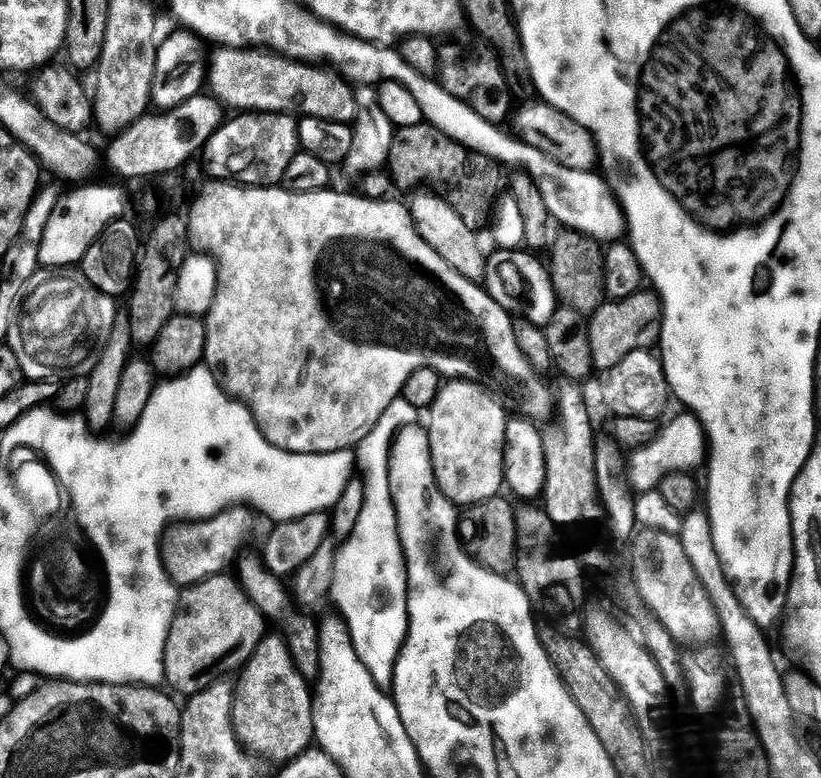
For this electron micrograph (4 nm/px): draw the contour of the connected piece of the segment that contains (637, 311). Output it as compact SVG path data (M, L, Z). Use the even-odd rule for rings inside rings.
M641 290L625 300L613 300L601 304L600 309L591 313L588 320L593 369L597 373L600 371L600 374L607 374L631 352L651 349L659 341L661 323L660 297L652 290Z

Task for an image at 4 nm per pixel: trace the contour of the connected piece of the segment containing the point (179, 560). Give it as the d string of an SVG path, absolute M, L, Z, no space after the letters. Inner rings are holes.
M233 506L227 508L225 512L210 517L209 520L190 522L185 526L177 527L162 544L164 568L169 578L176 585L182 580L188 580L194 585L201 584L212 576L227 573L228 567L232 563L232 567L237 563L241 555L239 552L247 546L248 539L255 534L256 520L258 521L257 513L251 507Z

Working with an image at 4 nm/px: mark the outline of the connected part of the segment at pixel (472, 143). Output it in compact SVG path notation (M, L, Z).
M414 70L414 80L410 80L410 86L406 86L406 90L414 94L418 106L422 106L425 121L433 128L437 128L442 134L472 152L477 152L479 156L496 161L505 169L517 168L520 174L531 180L540 191L549 217L553 221L557 220L560 226L573 232L584 232L593 240L601 242L616 242L625 235L624 212L621 211L607 183L595 171L570 170L554 162L554 158L542 154L542 150L534 150L534 146L530 146L511 131L503 132L505 129L501 125L491 124L469 104L454 98L454 94L450 94L441 86L439 79L423 76L418 74L418 70Z

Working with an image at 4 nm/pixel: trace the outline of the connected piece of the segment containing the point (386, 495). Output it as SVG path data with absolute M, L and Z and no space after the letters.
M402 398L386 406L378 426L358 445L358 468L364 471L364 502L348 541L339 545L334 568L331 603L336 603L339 619L348 628L354 650L378 687L391 689L396 663L408 641L408 567L398 534L398 518L390 490L388 461L392 445L402 428L421 423L421 409Z

